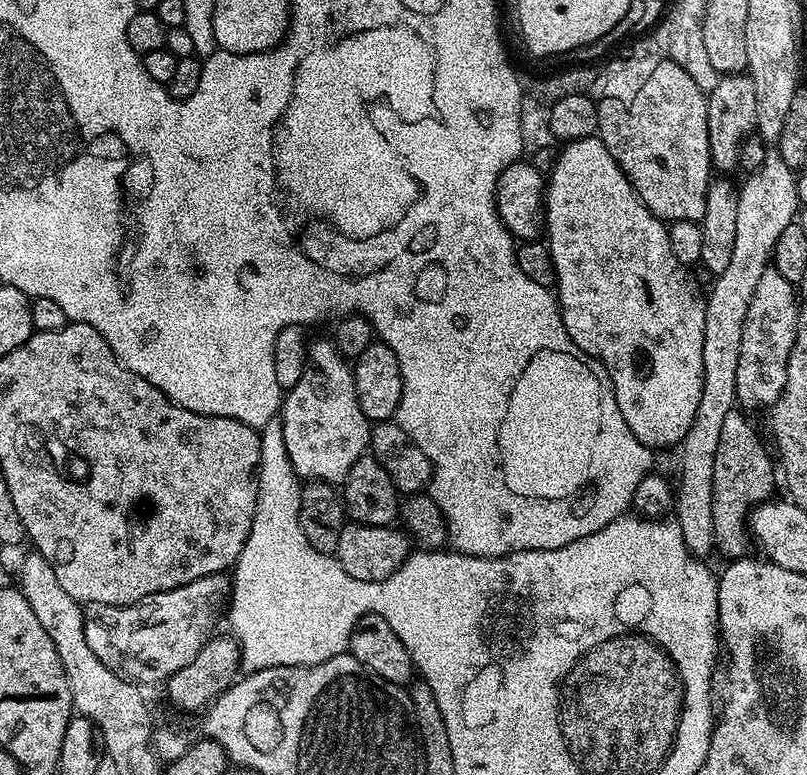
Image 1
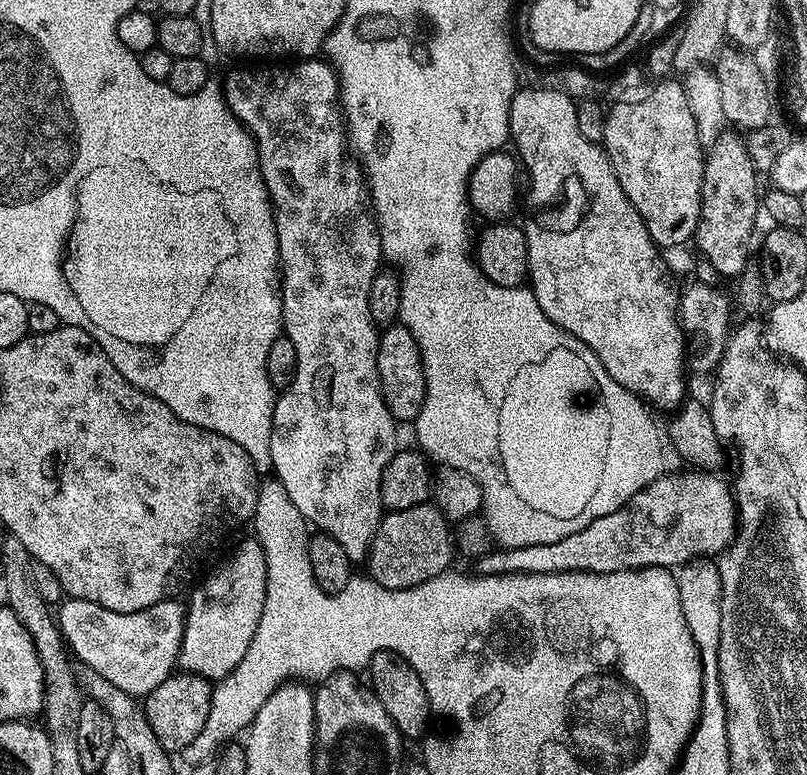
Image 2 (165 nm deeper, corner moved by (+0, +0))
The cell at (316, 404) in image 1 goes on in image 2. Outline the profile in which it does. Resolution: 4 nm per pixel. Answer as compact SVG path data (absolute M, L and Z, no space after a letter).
M300 58L295 62L260 62L257 68L236 68L222 83L222 91L237 120L243 124L245 130L256 141L256 157L260 160L260 173L268 191L268 198L276 217L276 237L280 251L280 295L284 298L283 335L294 342L294 351L298 353L298 370L290 382L290 386L277 395L276 405L272 411L272 429L270 430L270 458L272 459L272 472L275 479L286 486L286 494L290 494L290 502L298 506L305 521L312 524L323 535L334 538L342 550L354 562L360 562L368 555L368 548L372 545L374 534L380 525L380 518L385 506L380 501L380 479L384 467L394 458L398 451L396 444L396 428L398 421L384 401L380 389L380 375L378 374L378 346L380 345L380 332L370 314L370 286L376 273L382 268L382 249L380 246L380 229L369 208L370 193L366 187L366 177L361 165L355 159L348 160L350 156L350 136L346 131L346 120L338 107L341 99L338 73L331 63L324 58Z

